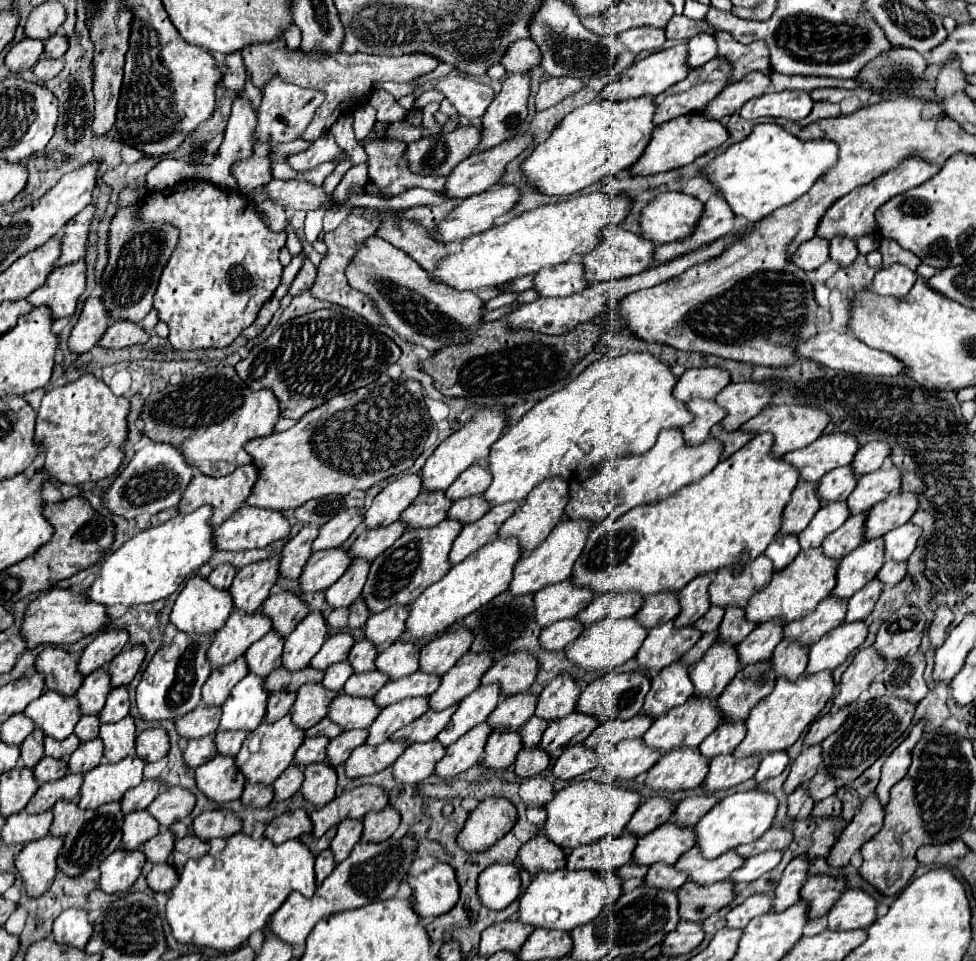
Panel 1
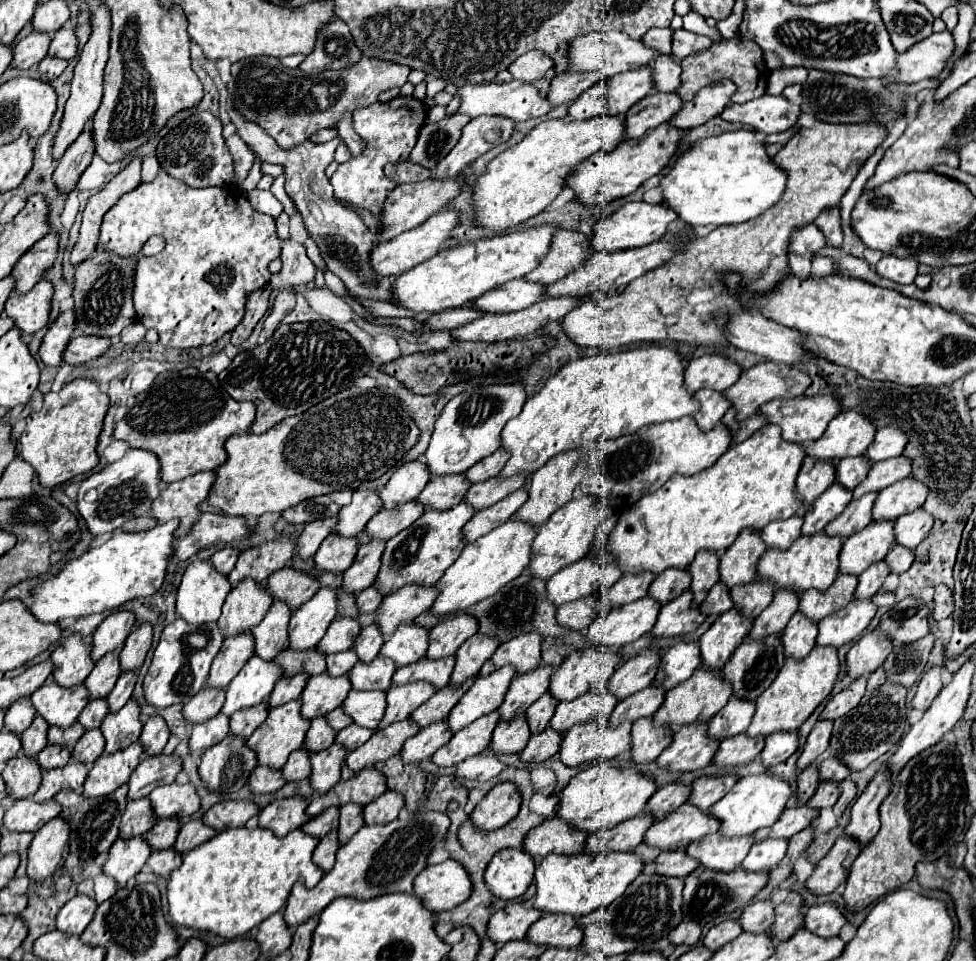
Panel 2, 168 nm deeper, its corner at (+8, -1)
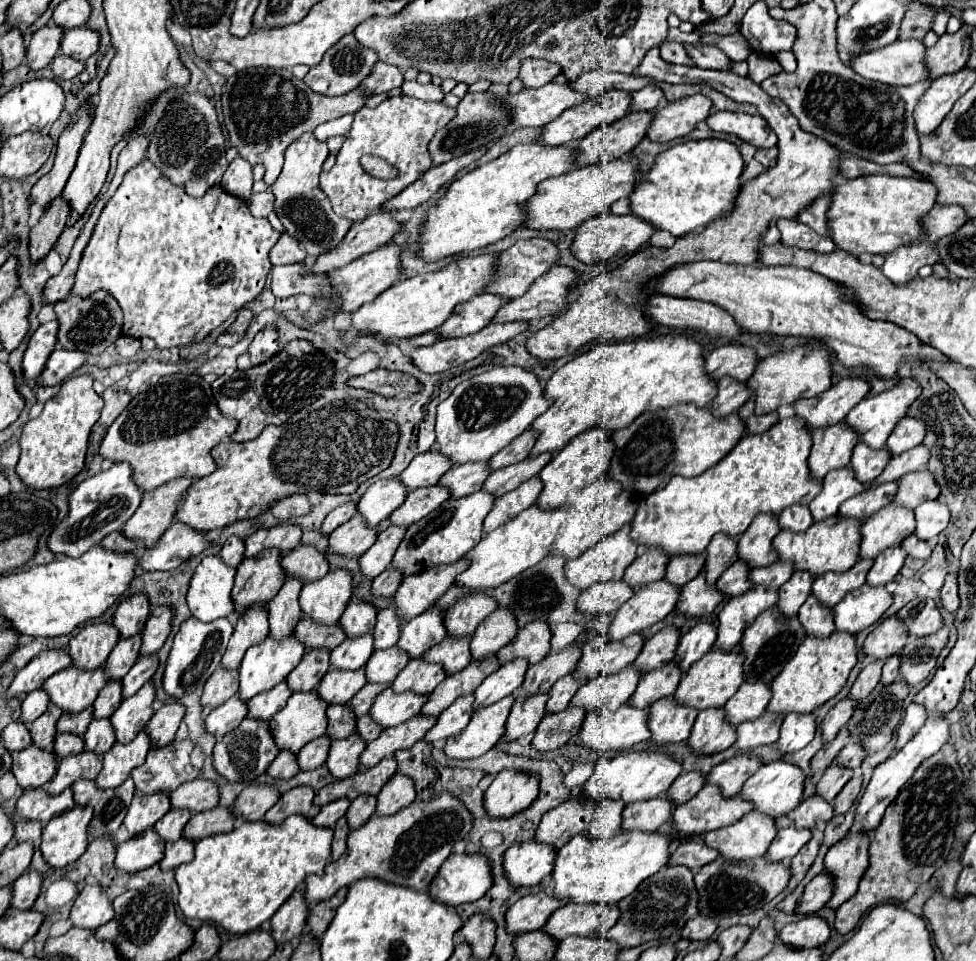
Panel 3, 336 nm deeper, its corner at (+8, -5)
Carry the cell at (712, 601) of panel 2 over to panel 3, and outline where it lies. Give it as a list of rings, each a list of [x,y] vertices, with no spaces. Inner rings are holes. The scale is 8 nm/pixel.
[[[735,562],[731,564],[723,574],[721,578],[717,580],[715,588],[725,596],[725,598],[735,598],[735,596],[741,596],[745,594],[747,590],[751,590],[751,582],[747,578],[747,572],[745,570],[745,562]]]

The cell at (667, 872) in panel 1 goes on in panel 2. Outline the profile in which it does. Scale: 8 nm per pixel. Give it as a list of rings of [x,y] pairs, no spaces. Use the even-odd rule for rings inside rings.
[[[685,850],[661,852],[655,862],[657,862],[657,874],[663,874],[663,876],[679,876],[679,878],[689,876],[699,866],[695,862],[695,858],[689,858],[685,854]]]

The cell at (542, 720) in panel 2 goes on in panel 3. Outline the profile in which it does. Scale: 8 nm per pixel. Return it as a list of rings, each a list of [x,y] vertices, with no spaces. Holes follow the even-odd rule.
[[[563,676],[561,680],[555,682],[555,686],[547,692],[549,700],[545,704],[545,712],[547,714],[555,714],[555,712],[561,712],[567,708],[569,700],[573,698],[573,694],[577,692],[577,688],[581,686],[581,682],[573,680],[573,676]]]

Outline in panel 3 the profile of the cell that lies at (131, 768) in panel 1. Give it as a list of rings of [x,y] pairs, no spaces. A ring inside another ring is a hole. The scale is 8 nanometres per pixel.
[[[139,732],[129,744],[113,744],[113,748],[103,756],[103,768],[95,780],[97,788],[117,788],[121,786],[133,768],[145,764],[149,752],[149,736]]]

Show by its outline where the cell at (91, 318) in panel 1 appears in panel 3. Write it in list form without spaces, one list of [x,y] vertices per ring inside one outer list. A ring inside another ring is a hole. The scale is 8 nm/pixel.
[[[53,320],[53,322],[47,322],[47,324],[41,324],[31,340],[29,340],[29,348],[23,356],[23,374],[27,380],[35,380],[37,376],[41,376],[53,348],[57,346],[57,334],[59,334],[59,322]]]

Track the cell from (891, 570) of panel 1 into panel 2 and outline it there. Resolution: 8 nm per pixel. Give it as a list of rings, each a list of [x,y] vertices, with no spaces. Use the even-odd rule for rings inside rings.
[[[893,546],[891,548],[891,552],[887,554],[887,564],[891,566],[891,572],[895,572],[895,574],[901,574],[901,572],[905,572],[905,570],[909,570],[911,568],[911,564],[913,564],[913,560],[915,560],[915,550],[909,550],[909,548],[905,548],[905,546]]]

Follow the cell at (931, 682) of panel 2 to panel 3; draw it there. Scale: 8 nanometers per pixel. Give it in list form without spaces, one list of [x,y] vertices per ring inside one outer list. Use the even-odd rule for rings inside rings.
[[[909,704],[907,710],[905,710],[905,718],[899,726],[899,732],[897,732],[897,750],[903,748],[917,732],[919,728],[925,724],[927,720],[927,710],[923,704]]]

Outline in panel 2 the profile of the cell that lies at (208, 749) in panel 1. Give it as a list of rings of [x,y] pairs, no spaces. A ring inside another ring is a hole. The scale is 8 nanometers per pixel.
[[[219,712],[211,720],[205,720],[205,722],[193,726],[191,738],[189,738],[191,752],[201,754],[203,750],[207,750],[213,744],[221,742],[227,734],[229,734],[229,718],[225,718],[225,714]]]

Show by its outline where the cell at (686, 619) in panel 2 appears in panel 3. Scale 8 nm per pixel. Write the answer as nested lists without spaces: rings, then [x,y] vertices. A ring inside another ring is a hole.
[[[699,574],[695,580],[687,582],[681,588],[681,596],[675,604],[675,612],[683,614],[687,620],[699,618],[709,614],[721,602],[721,598],[723,596],[717,594],[715,586],[707,586],[705,576]]]

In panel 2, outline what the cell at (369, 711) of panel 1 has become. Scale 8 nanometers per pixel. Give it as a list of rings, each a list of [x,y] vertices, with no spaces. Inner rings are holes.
[[[351,690],[347,700],[343,702],[343,708],[353,718],[353,722],[359,726],[371,728],[371,730],[377,730],[383,714],[385,714],[385,706],[387,706],[387,702],[385,702],[385,694],[381,690],[377,690],[377,692]]]

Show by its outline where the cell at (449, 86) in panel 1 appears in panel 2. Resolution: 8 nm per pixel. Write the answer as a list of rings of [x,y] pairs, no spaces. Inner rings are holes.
[[[511,80],[507,84],[497,84],[497,82],[487,82],[487,84],[471,84],[471,86],[463,86],[457,92],[461,96],[461,108],[459,112],[477,118],[477,116],[503,116],[503,118],[511,118],[515,122],[525,122],[531,118],[541,118],[545,116],[549,110],[553,110],[555,106],[539,94],[539,88],[535,88],[533,84],[521,82],[521,80]]]

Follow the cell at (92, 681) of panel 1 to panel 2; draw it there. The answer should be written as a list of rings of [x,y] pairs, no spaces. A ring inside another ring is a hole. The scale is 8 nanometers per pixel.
[[[113,650],[113,652],[105,654],[95,664],[93,672],[85,680],[85,686],[89,690],[89,698],[91,700],[93,698],[105,698],[113,690],[113,686],[115,686],[117,678],[121,676],[121,672],[123,670],[119,666],[119,650]]]

